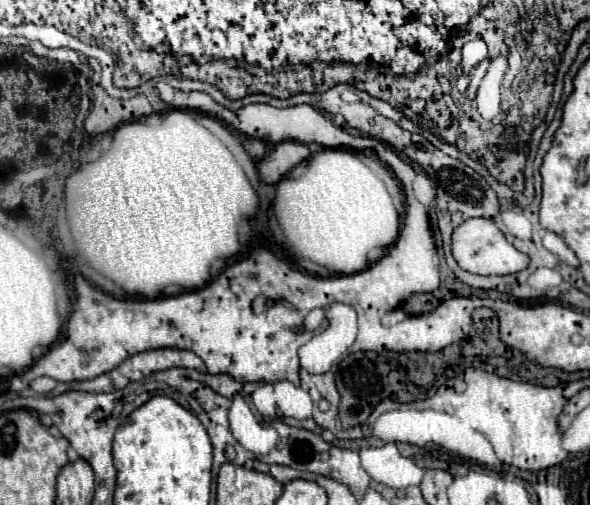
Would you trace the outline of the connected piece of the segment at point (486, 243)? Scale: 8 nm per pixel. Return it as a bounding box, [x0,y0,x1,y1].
[452,218,528,276]

